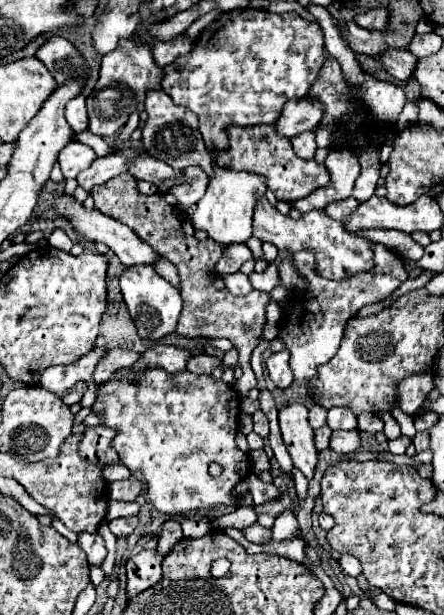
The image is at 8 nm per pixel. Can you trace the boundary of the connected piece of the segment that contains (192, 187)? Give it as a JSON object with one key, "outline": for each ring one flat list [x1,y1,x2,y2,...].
{"outline":[[198,166,187,167,184,172,193,178,190,183,173,187,168,193,174,195,178,204,186,211,190,205,198,203,205,194,208,177]]}

